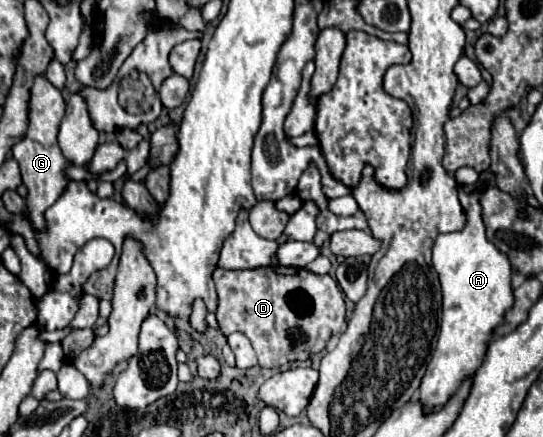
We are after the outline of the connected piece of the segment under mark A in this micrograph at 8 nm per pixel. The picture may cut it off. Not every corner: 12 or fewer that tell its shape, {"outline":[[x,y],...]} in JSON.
{"outline":[[479,189],[439,235],[443,311],[419,385],[441,409],[483,363],[513,305],[507,255],[485,237]]}

